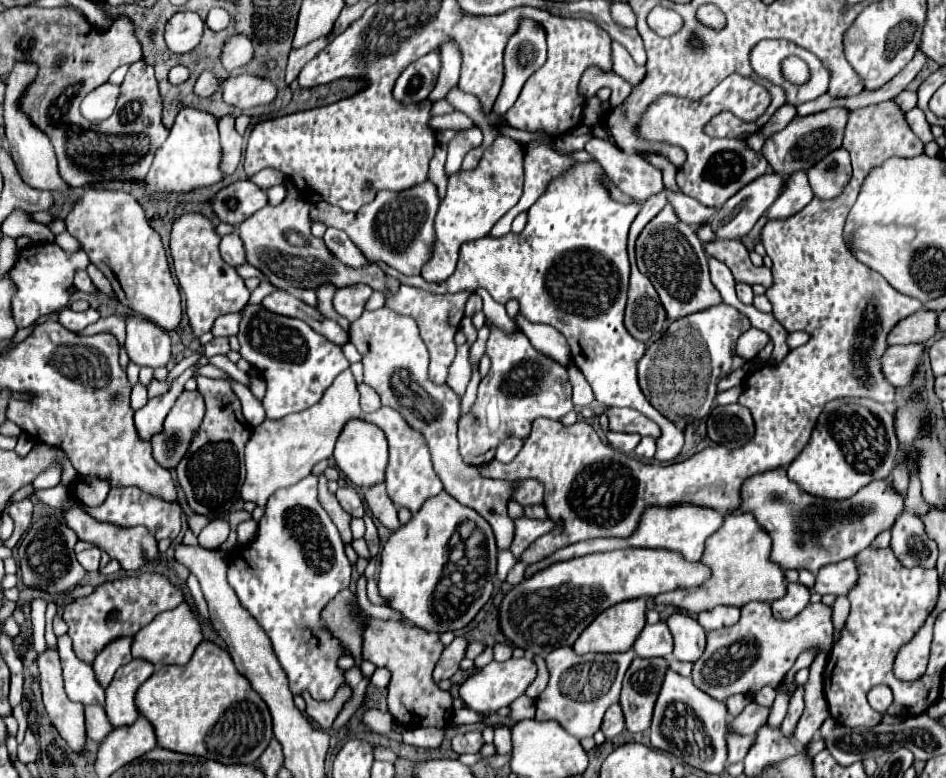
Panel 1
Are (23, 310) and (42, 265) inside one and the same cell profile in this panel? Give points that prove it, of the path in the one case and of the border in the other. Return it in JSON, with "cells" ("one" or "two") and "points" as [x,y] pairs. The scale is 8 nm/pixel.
{"cells":"one","points":[[34,293]]}

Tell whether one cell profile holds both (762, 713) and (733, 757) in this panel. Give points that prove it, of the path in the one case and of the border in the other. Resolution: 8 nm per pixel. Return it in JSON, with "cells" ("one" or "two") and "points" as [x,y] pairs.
{"cells":"two","points":[[728,733],[735,733],[739,736],[755,735]]}

